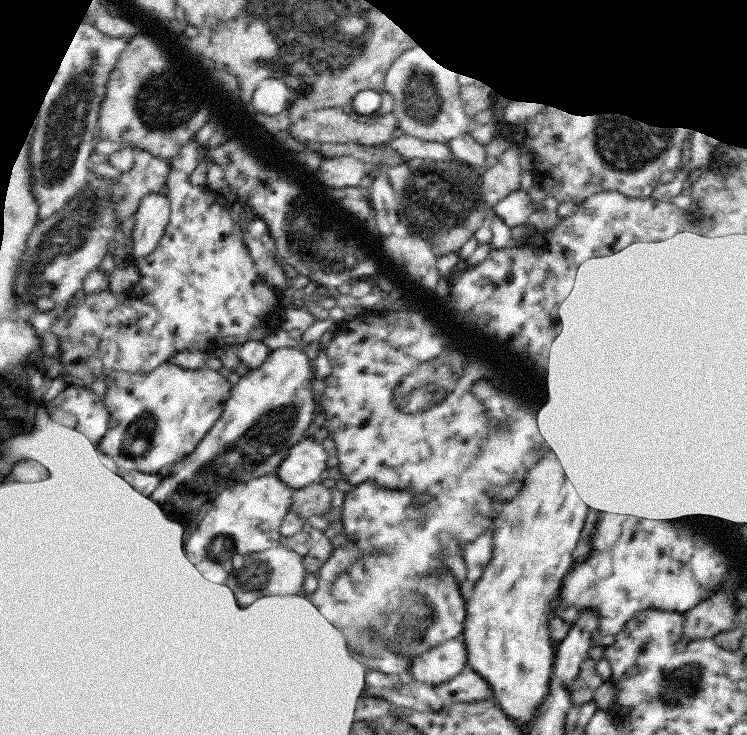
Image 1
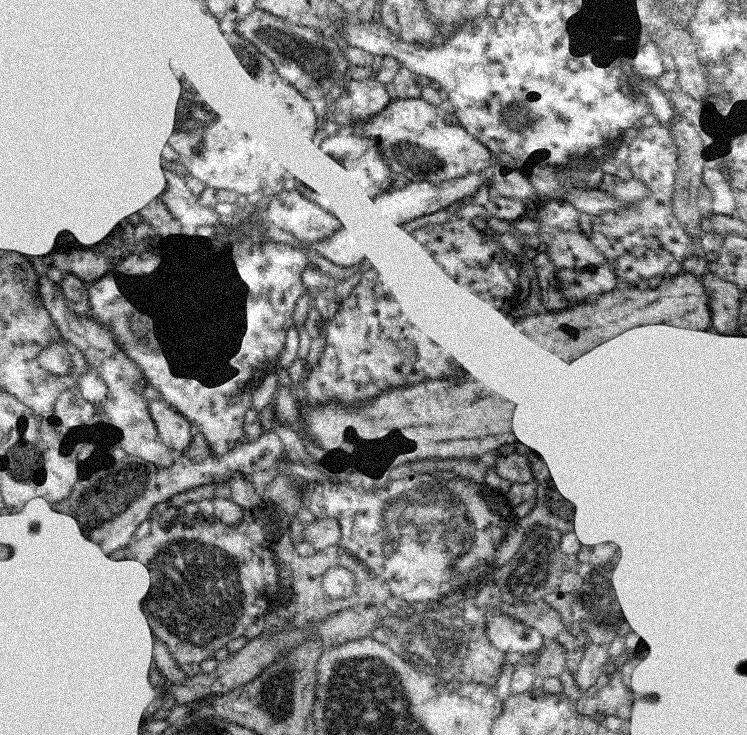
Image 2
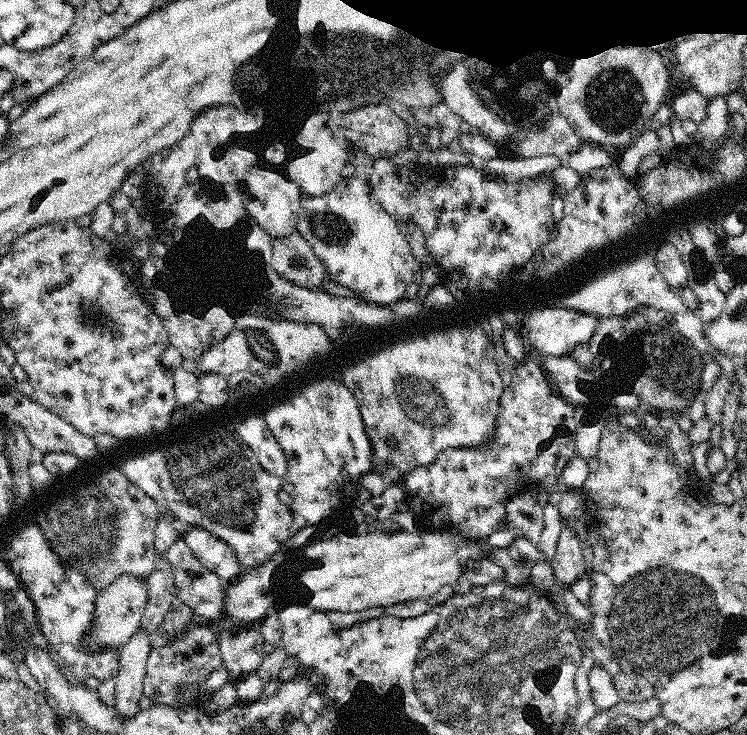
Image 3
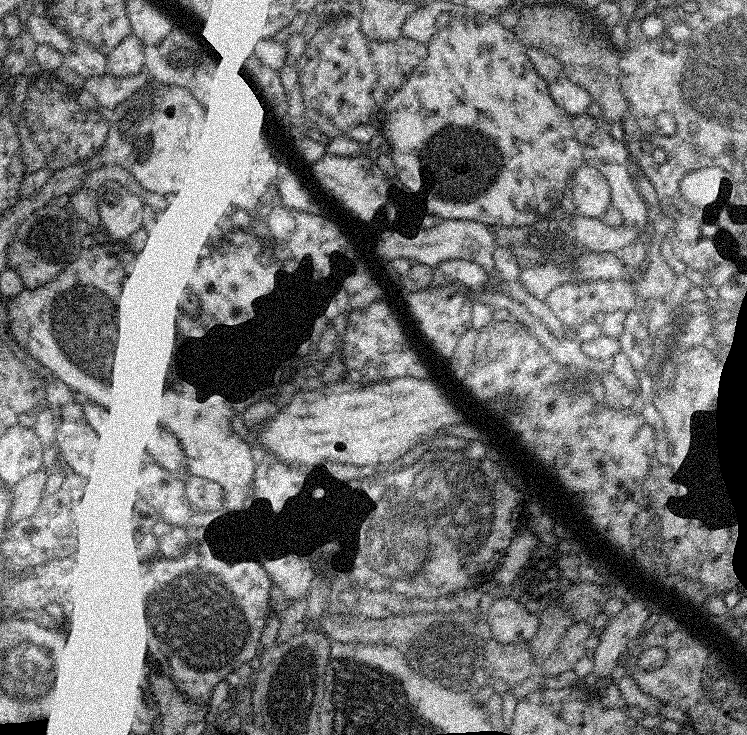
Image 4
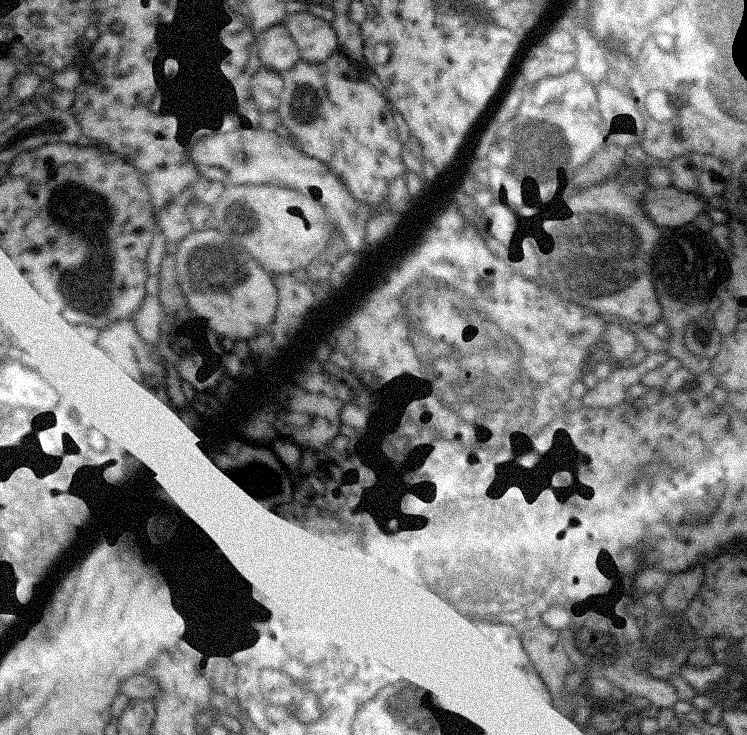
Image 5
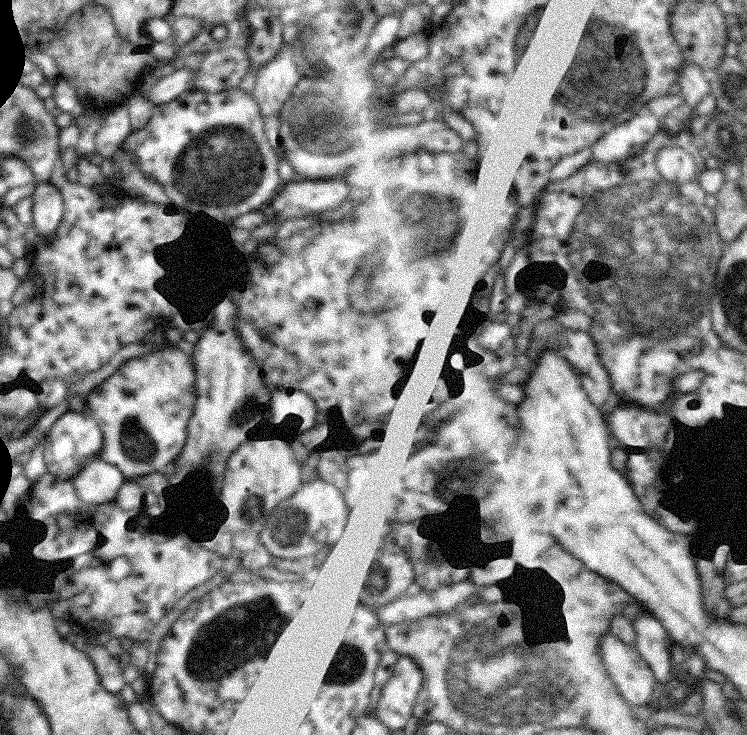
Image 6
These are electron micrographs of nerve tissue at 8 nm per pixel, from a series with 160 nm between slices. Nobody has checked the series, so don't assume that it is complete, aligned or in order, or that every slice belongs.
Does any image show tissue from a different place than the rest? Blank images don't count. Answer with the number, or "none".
none

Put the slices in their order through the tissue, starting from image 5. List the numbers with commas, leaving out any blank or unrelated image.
5, 6, 1, 3, 4, 2

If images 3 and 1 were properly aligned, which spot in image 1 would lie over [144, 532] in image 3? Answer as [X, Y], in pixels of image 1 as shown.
[410, 714]

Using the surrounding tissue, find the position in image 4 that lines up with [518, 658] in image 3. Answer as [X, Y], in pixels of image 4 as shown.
[449, 512]

